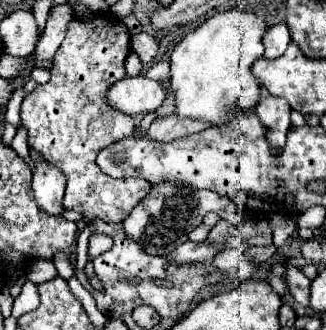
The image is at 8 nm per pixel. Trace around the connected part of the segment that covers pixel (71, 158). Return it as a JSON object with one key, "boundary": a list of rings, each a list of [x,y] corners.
{"boundary":[[[73,16],[65,40],[53,58],[51,80],[37,86],[21,104],[21,124],[29,132],[29,148],[65,174],[67,188],[63,206],[85,214],[87,222],[93,218],[101,218],[107,224],[123,222],[133,206],[151,190],[151,184],[141,178],[111,178],[95,164],[95,158],[103,148],[129,138],[135,132],[133,118],[111,108],[105,100],[109,88],[125,78],[123,64],[131,52],[129,42],[131,36],[127,26],[115,16]]]}

